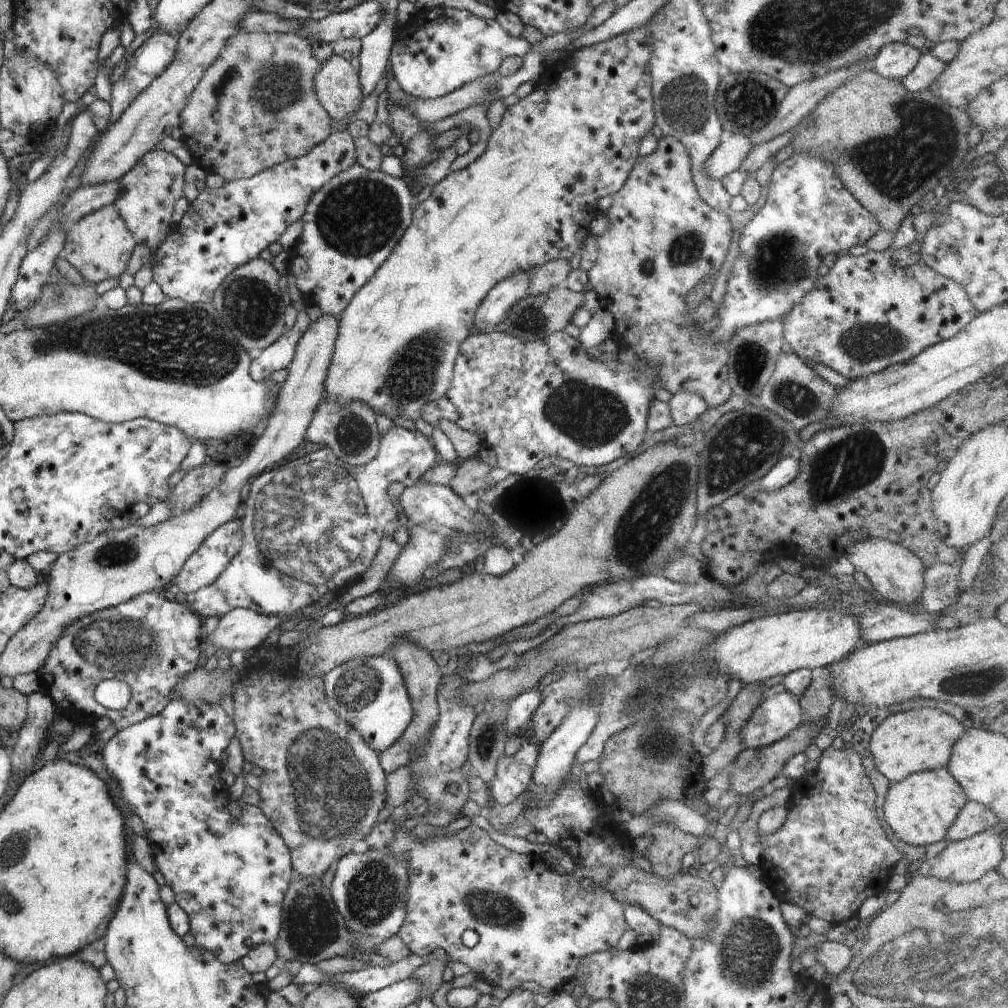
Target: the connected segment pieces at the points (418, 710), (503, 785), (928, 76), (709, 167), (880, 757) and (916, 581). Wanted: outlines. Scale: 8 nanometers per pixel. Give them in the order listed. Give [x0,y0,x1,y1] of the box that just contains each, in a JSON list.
[[379,640,444,774],[488,740,539,806],[901,50,947,92],[704,133,753,181],[869,707,965,784],[845,537,926,607]]

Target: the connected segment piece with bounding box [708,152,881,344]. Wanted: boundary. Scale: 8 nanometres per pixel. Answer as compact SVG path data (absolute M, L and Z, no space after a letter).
M798 152L774 166L768 196L740 234L738 258L726 286L723 309L718 310L718 327L711 332L712 343L708 344L726 344L727 339L744 326L756 326L783 318L798 302L802 302L804 294L808 294L816 284L820 276L816 270L824 256L830 252L843 254L852 246L865 245L881 229L877 218L846 190L838 175L834 174L834 169L832 164L805 152Z

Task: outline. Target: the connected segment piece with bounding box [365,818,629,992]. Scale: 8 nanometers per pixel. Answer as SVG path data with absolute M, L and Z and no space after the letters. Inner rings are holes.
M392 819L382 822L372 829L372 832L365 838L370 849L378 850L380 852L388 851L392 856L398 858L398 862L402 862L402 866L406 866L408 870L408 890L406 890L406 918L402 928L397 932L397 935L402 939L402 942L411 950L412 953L418 956L428 956L437 948L442 948L446 952L448 962L464 962L468 967L472 968L478 974L480 979L488 981L492 986L499 987L502 990L513 991L518 989L524 982L536 982L540 988L544 988L546 992L550 990L561 990L568 980L576 977L578 966L581 965L584 958L589 957L590 954L596 952L606 952L606 950L613 950L618 944L622 934L629 928L624 920L624 904L618 902L613 894L604 884L594 882L592 890L586 890L580 879L573 874L560 875L550 863L546 863L544 859L537 854L516 853L510 849L506 849L502 845L490 840L488 831L476 825L470 825L464 829L459 830L453 835L445 835L434 838L430 842L429 836L424 842L414 836L408 829L401 829L397 824L394 824ZM465 930L474 930L479 936L478 943L470 948L466 948L462 942L462 934Z

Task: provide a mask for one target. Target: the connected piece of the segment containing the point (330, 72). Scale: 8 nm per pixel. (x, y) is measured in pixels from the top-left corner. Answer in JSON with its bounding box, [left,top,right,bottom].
[314,54,364,120]

